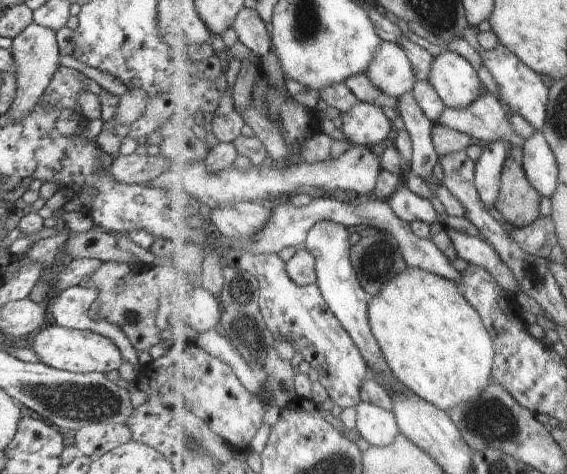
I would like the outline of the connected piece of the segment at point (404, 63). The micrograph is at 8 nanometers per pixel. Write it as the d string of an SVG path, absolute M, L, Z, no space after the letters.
M385 40L382 43L372 67L366 73L382 91L399 98L408 91L415 91L419 82L408 51L394 41Z

